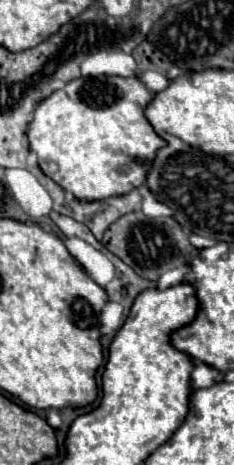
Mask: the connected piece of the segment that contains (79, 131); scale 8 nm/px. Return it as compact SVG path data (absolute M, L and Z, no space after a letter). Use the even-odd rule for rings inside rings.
M80 77L54 91L36 107L34 121L28 127L30 149L38 155L38 165L44 175L56 181L64 191L72 191L72 195L82 201L100 201L124 195L144 185L158 149L166 145L144 115L152 97L154 93L138 77Z

